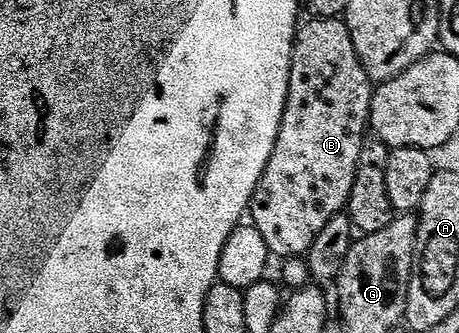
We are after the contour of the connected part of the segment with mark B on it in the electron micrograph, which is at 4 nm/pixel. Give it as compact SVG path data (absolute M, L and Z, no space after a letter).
M318 20L314 22L315 26L303 25L298 31L298 36L294 40L294 55L292 56L292 72L290 73L290 83L288 84L288 100L286 101L286 107L284 108L284 116L282 117L282 123L280 124L280 132L276 136L276 148L272 148L272 160L268 160L268 168L264 168L264 176L260 180L260 184L256 188L254 193L254 199L250 201L250 209L248 211L248 218L252 225L255 226L264 238L264 243L267 245L269 253L276 256L279 254L279 259L285 260L288 258L297 258L305 255L309 251L310 246L316 240L316 236L320 236L320 232L324 232L324 228L330 223L331 220L337 215L343 213L346 209L346 202L350 199L350 193L352 192L352 180L356 180L356 168L358 167L358 161L360 160L360 152L362 151L362 144L368 134L368 123L370 121L370 96L372 93L372 83L370 75L365 66L362 65L362 61L358 59L358 53L356 48L352 44L352 36L346 31L337 21L334 20Z

